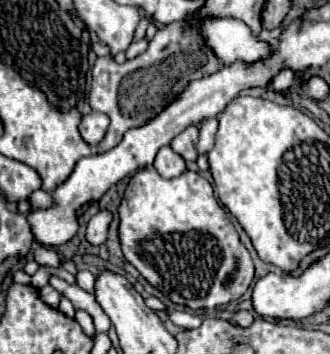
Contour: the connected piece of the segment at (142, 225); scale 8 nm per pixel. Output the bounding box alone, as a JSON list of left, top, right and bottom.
[119,167,253,311]

